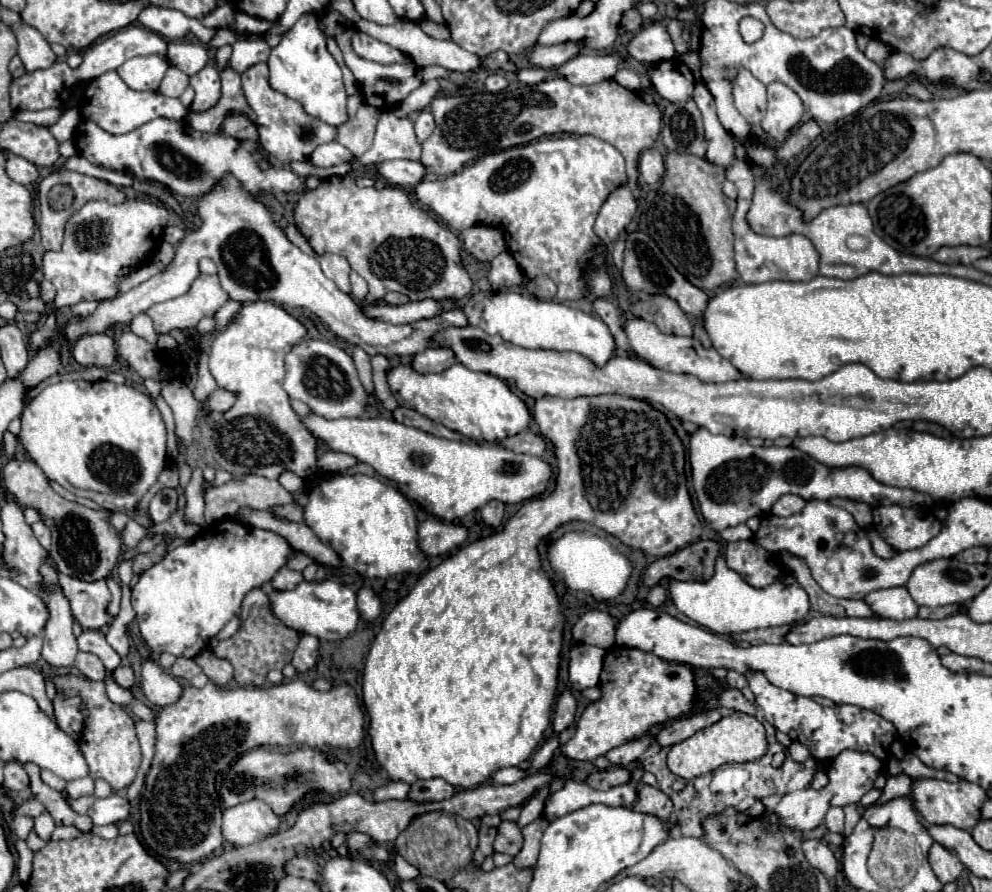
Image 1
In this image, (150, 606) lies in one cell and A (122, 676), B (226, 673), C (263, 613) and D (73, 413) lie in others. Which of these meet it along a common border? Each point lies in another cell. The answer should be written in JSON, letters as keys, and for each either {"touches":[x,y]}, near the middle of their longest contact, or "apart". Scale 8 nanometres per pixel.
{"A":"apart","B":{"touches":[202,651]},"C":{"touches":[246,594]},"D":"apart"}

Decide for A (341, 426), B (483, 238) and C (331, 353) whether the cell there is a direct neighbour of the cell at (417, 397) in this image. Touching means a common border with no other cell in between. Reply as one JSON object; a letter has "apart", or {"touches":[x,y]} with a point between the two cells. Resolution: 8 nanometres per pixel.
{"A":{"touches":[487,442]},"B":"apart","C":"apart"}

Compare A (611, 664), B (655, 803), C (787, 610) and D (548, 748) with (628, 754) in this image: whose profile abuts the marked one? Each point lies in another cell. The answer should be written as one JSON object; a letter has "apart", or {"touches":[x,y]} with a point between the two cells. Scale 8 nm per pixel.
{"A":{"touches":[628,740]},"B":"apart","C":"apart","D":"apart"}

